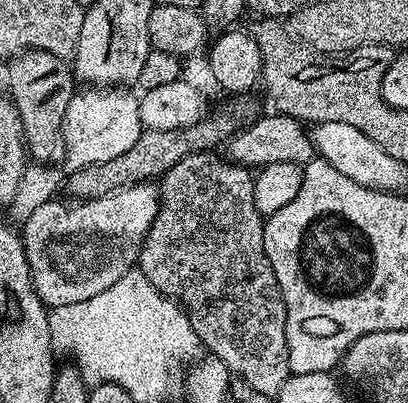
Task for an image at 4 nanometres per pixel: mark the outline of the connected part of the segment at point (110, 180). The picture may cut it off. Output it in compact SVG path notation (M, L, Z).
M239 96L232 102L235 103L227 112L212 109L207 117L202 118L200 122L193 124L189 128L173 128L172 131L144 129L143 135L137 140L137 144L133 144L133 148L129 148L129 152L125 152L122 156L116 156L113 160L105 160L105 164L93 164L80 170L70 171L65 178L65 190L71 193L68 195L72 199L82 200L84 198L96 198L102 194L120 190L123 186L133 186L137 182L151 182L152 180L162 179L163 175L169 172L169 168L173 168L173 164L185 160L185 156L214 151L216 149L214 146L222 147L236 132L243 129L244 126L251 125L256 118L260 117L261 110L259 110L258 104L251 99L251 96Z

